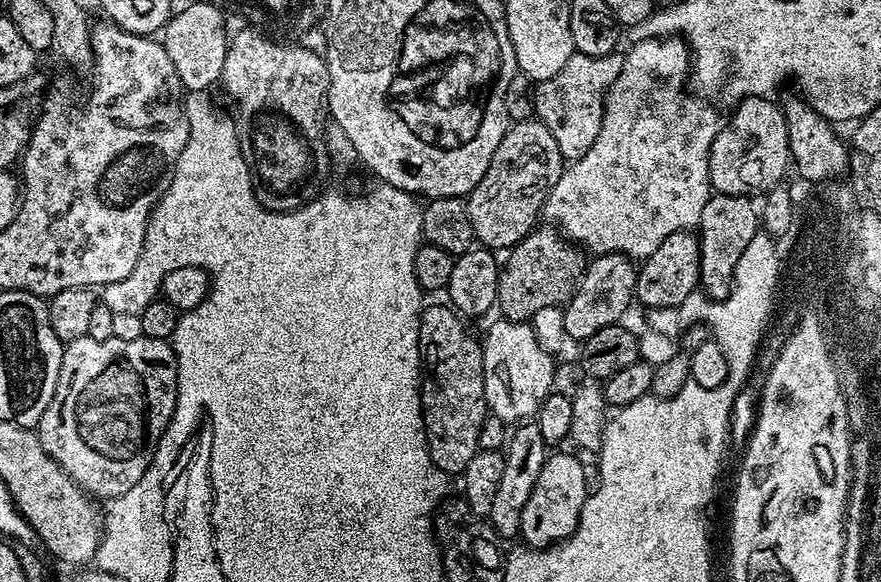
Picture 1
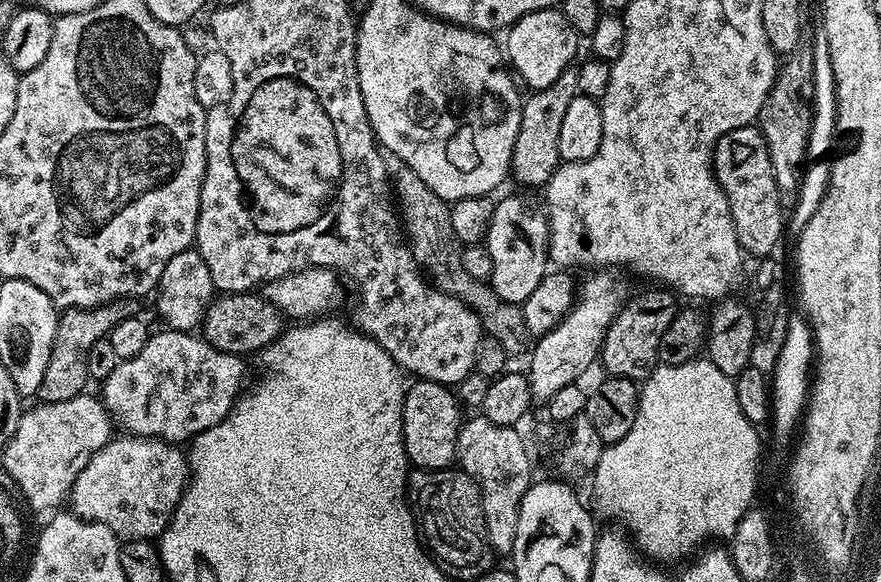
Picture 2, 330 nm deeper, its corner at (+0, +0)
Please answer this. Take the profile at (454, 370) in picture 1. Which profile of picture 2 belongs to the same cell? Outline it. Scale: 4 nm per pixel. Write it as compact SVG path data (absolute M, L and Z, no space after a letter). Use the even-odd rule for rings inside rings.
M421 379L412 383L407 385L402 406L402 434L408 463L416 470L443 472L458 460L458 434L466 419L460 397L447 384Z

